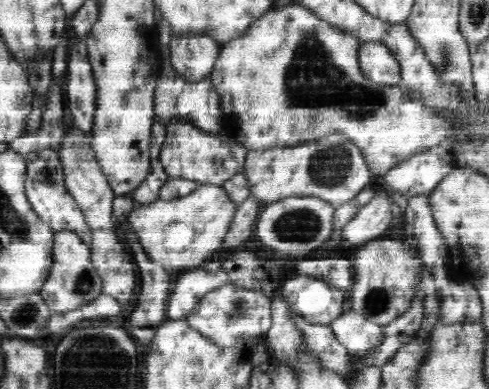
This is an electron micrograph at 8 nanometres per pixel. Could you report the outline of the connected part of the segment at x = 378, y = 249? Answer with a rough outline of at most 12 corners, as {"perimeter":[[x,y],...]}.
{"perimeter":[[416,244],[360,247],[347,308],[382,326],[412,307],[428,270]]}

